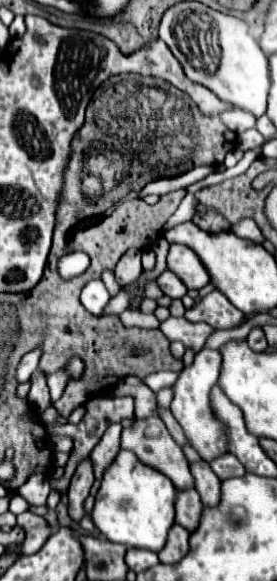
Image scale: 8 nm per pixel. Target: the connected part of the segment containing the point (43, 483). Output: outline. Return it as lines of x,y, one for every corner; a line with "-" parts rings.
32,473
26,485
20,487
18,491
30,505
46,505
46,497
50,493
50,481
44,473

